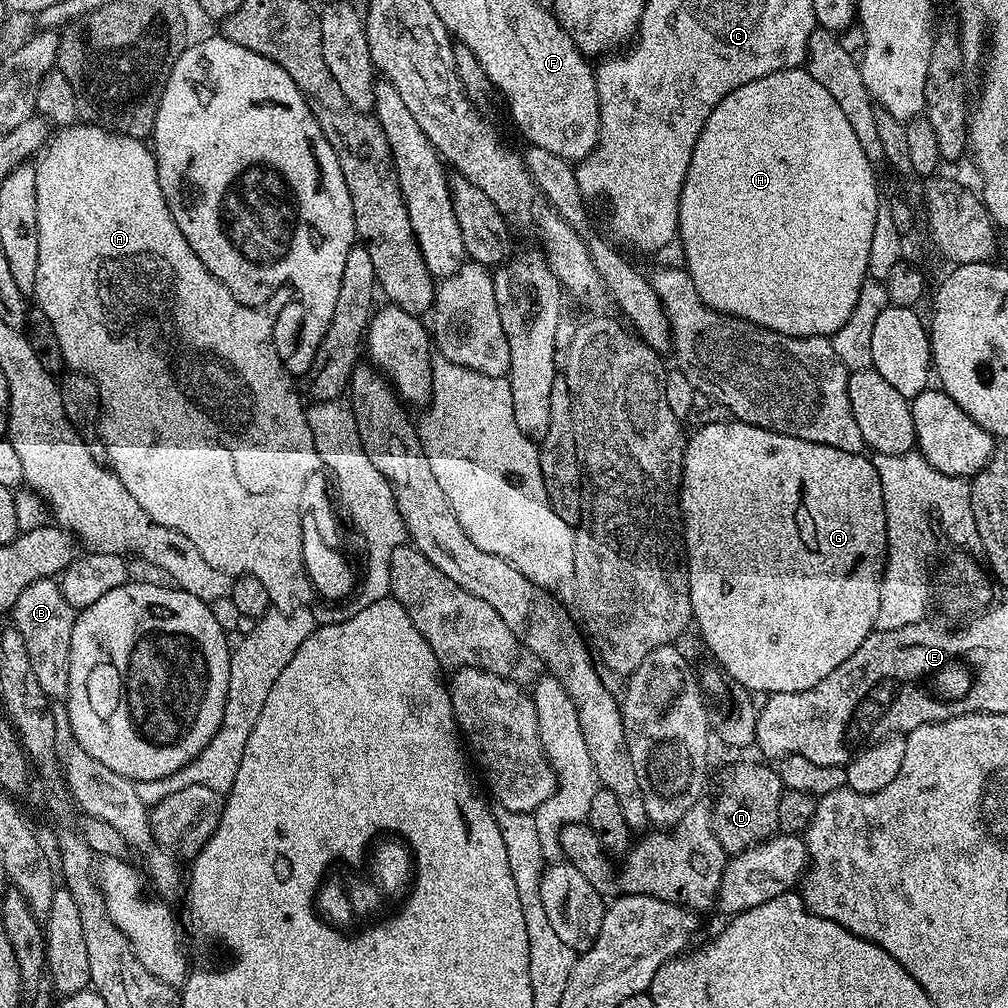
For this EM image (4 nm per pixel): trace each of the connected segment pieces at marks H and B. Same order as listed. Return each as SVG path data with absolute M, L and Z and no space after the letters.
M807 67L783 68L774 74L766 74L766 78L754 78L754 82L746 82L746 86L738 86L738 90L726 94L726 98L714 106L710 118L706 118L706 126L702 126L702 134L698 134L698 142L694 142L690 170L686 172L678 208L678 244L684 247L682 264L702 302L716 312L748 320L774 330L779 336L831 338L835 332L842 330L842 326L846 326L846 318L854 314L858 294L865 280L869 279L870 244L874 242L874 226L882 211L880 192L876 189L876 172L872 168L875 168L874 162L866 150L862 150L846 114L842 114L838 102L830 98L829 92L808 73Z
M53 577L31 583L18 596L18 602L10 613L11 623L22 634L39 686L52 700L63 699L68 694L70 641L76 613L66 602L59 583Z

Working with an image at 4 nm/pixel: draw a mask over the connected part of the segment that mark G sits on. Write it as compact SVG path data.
M729 418L722 422L713 424L701 424L695 429L697 432L687 437L684 445L684 476L680 479L680 514L682 517L682 531L684 534L684 547L686 549L686 559L688 562L688 581L690 582L690 606L692 607L692 618L695 627L700 627L700 636L704 639L706 647L712 651L712 656L721 664L723 675L729 681L731 679L736 684L741 684L744 688L749 688L752 692L764 692L771 694L774 692L797 692L798 690L810 690L826 678L826 674L831 674L833 670L838 670L862 642L875 629L875 618L878 613L878 606L882 598L882 580L884 564L887 562L887 530L886 530L886 508L883 506L882 485L879 482L878 471L872 465L871 459L867 455L858 452L847 452L838 450L834 446L826 446L822 442L806 442L806 438L790 438L786 434L778 434L770 428L759 428L753 424L747 424L735 418Z

